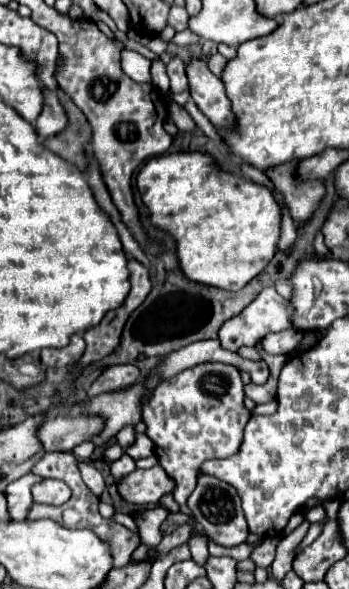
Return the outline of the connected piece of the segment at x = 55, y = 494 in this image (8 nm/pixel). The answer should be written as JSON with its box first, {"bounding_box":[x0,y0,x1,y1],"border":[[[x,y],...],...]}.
{"bounding_box":[32,479,70,505],"border":[[[44,479],[42,483],[32,485],[32,497],[36,503],[64,505],[70,499],[70,489],[68,489],[68,485],[64,485],[64,481]]]}

